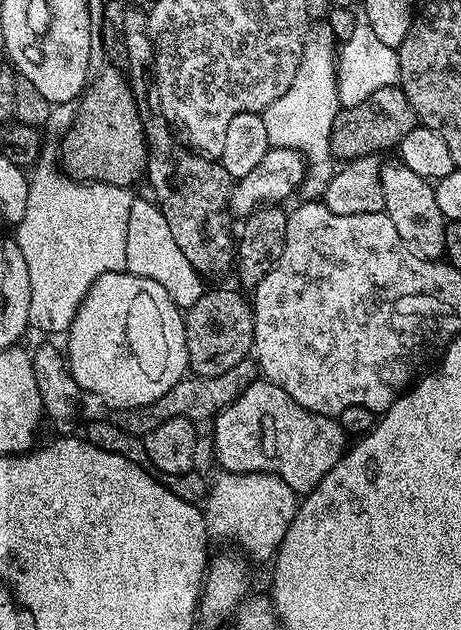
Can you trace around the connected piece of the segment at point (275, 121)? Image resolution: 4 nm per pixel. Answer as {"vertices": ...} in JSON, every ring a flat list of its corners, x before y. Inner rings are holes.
{"vertices":[[326,23,308,27,305,46,301,54,301,62,297,66,297,74,293,78,293,86,281,94,281,98,274,100,269,107,263,109,261,115,265,122,265,134,269,134,269,142,273,148,295,148,307,161,307,175,303,177,302,195,308,201,315,202,322,197,323,191,329,186,331,177,337,171,337,161,331,153,331,131,335,115,339,113,340,103,335,80,335,65,337,63,337,41,331,34]]}

